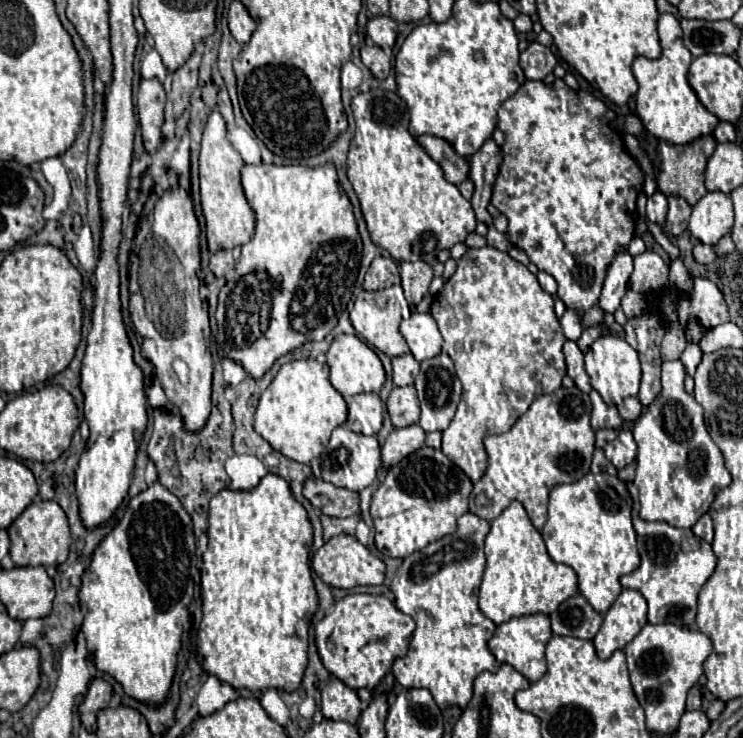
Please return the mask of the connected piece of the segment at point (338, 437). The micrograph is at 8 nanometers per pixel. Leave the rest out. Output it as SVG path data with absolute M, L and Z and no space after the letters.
M339 426L333 430L327 448L321 452L319 464L321 464L321 478L325 482L331 482L347 490L361 492L375 480L377 468L381 466L379 442L375 436L361 436L361 434L351 432L347 426Z

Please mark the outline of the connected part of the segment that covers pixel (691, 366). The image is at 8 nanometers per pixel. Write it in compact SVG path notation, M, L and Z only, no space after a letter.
M695 344L695 348L685 348L685 350L683 350L681 362L683 362L683 366L685 366L685 370L687 370L689 376L695 374L695 368L697 368L697 364L701 362L701 356L703 356L703 352L701 352L699 344Z

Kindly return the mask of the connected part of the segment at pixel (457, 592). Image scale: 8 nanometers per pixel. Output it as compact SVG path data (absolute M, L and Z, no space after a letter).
M467 512L457 520L457 532L439 538L425 550L403 558L397 576L391 582L395 606L415 620L413 638L405 658L393 662L395 680L405 688L427 688L439 708L451 704L465 708L473 694L477 674L499 668L495 656L487 648L495 624L483 616L477 606L479 586L485 570L483 542L489 522Z

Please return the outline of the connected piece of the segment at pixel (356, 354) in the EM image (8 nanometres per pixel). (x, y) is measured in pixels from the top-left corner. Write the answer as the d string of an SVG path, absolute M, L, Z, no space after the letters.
M339 334L335 338L331 348L327 350L327 364L331 368L331 384L343 396L353 396L353 394L361 394L361 392L379 394L379 390L385 384L385 370L383 370L381 360L363 340L359 340L353 334L351 336L349 334Z

